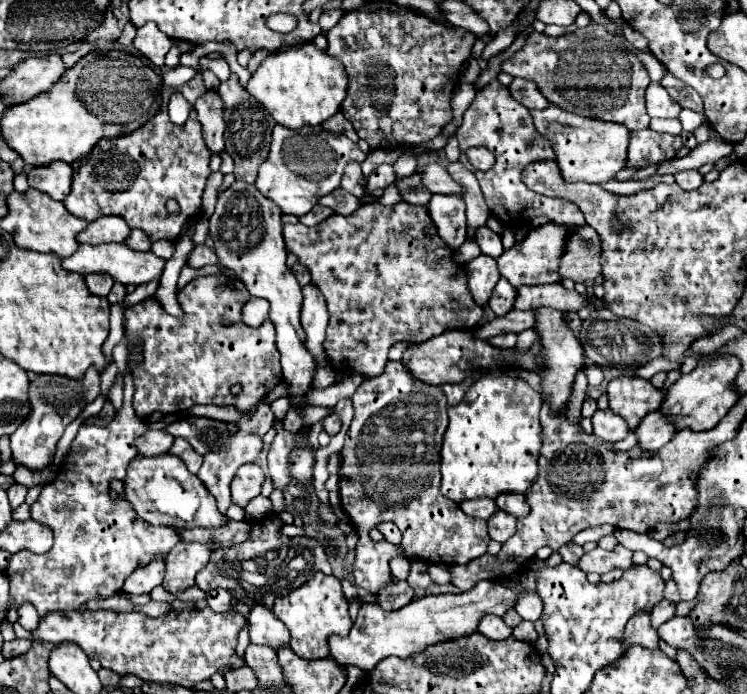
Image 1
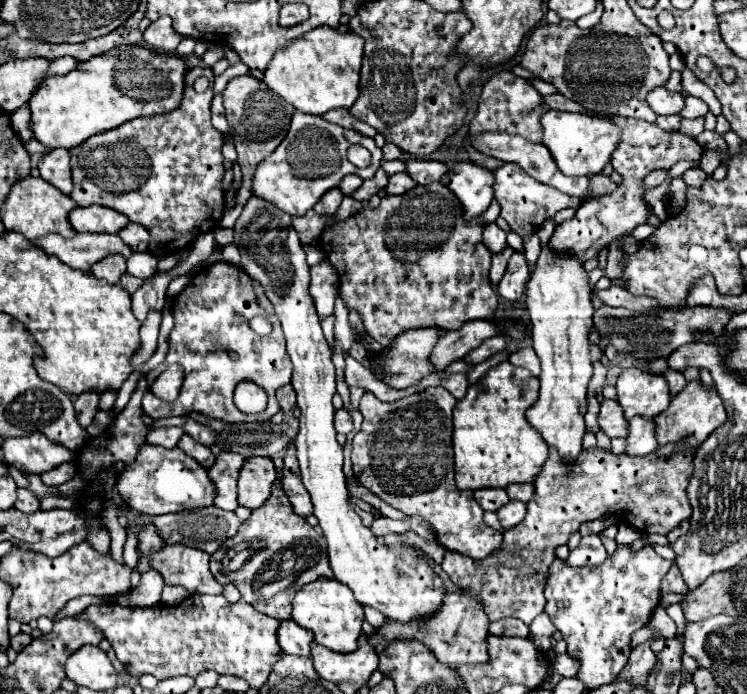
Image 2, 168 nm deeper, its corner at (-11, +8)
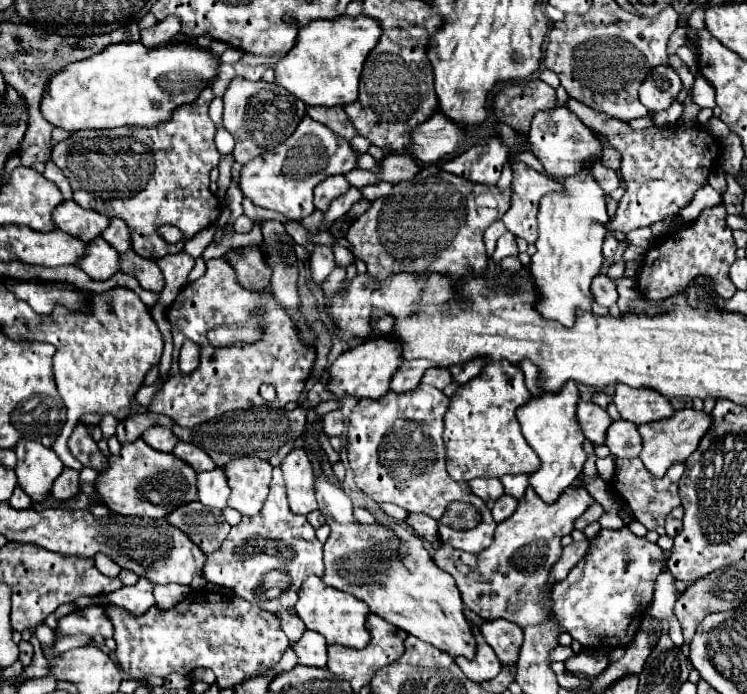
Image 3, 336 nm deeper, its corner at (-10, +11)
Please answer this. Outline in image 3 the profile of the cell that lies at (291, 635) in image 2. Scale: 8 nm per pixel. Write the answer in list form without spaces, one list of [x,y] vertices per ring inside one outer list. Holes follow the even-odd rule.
[[[309,631],[303,633],[303,637],[291,645],[295,655],[299,657],[299,663],[303,665],[313,665],[313,667],[325,667],[327,663],[327,641],[319,637],[319,633]]]

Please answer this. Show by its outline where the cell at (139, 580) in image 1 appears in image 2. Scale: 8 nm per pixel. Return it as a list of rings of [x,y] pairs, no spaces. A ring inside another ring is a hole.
[[[148,570],[142,574],[138,588],[130,590],[126,602],[130,608],[150,608],[160,602],[160,592],[164,588],[164,580],[156,570]]]

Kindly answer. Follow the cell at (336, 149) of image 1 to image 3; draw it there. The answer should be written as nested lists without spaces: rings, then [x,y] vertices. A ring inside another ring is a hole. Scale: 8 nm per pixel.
[[[303,115],[303,121],[297,125],[295,133],[275,147],[273,151],[261,153],[255,161],[249,161],[241,169],[239,187],[245,197],[263,209],[273,209],[289,219],[303,219],[315,211],[313,207],[313,189],[323,179],[331,175],[343,175],[357,167],[359,153],[333,133],[327,125],[313,121],[309,115]]]

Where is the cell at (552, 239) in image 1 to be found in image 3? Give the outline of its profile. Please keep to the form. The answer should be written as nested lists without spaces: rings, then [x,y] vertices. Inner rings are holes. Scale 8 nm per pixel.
[[[569,97],[567,109],[585,121],[587,127],[597,129],[621,155],[621,173],[627,179],[627,191],[621,197],[615,215],[605,223],[613,233],[629,233],[637,227],[649,227],[667,215],[677,215],[677,211],[691,201],[693,193],[707,183],[707,175],[719,157],[717,141],[703,127],[671,125],[633,131],[627,121],[597,113],[577,99]]]

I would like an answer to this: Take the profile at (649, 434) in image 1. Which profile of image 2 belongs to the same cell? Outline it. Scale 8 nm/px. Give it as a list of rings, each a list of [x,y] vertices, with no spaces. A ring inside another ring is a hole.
[[[632,418],[628,422],[628,436],[626,436],[626,454],[628,456],[648,456],[656,452],[656,434],[654,422],[646,418]]]

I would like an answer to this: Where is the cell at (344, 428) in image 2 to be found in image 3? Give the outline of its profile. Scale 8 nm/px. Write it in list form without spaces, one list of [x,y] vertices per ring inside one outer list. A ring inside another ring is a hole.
[[[339,409],[323,415],[323,431],[325,431],[327,437],[343,435],[343,431],[345,431],[345,421],[343,421],[343,413],[341,413]]]

